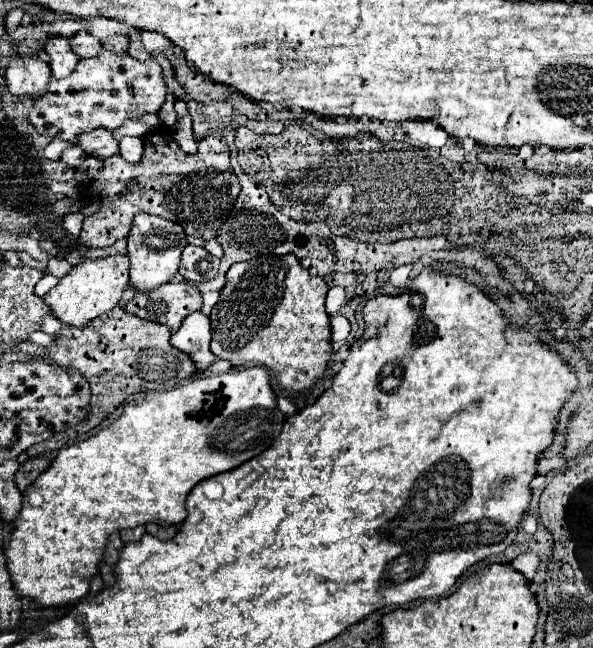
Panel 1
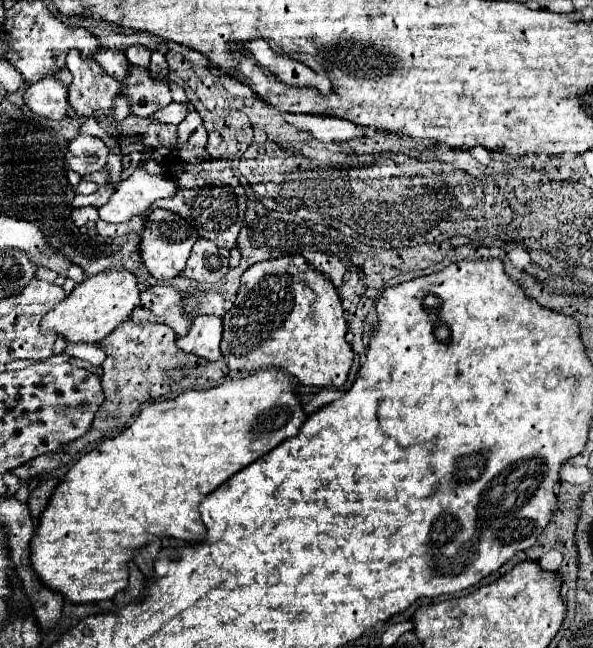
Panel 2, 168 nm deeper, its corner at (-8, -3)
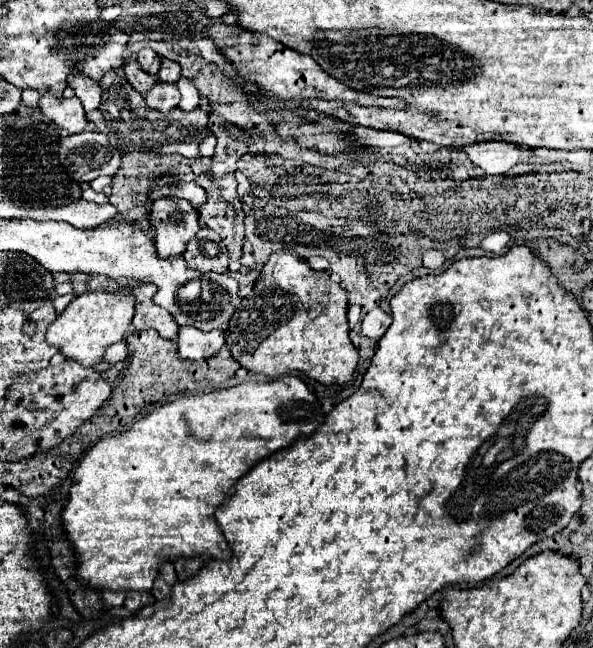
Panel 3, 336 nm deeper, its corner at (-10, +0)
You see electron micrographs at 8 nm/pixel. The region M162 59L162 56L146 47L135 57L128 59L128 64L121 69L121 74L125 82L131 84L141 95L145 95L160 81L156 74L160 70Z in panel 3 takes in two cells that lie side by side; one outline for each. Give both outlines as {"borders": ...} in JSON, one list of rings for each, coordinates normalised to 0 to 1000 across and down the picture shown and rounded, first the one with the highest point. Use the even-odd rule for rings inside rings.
{"borders":[[[[255,74],[238,76],[228,86],[229,96],[234,97],[238,106],[251,114],[263,116],[273,97],[273,86],[266,86]]],[[[228,88],[216,91],[216,99],[211,99],[204,106],[211,127],[221,130],[228,139],[233,139],[238,147],[245,147],[248,140],[255,140],[260,136],[260,130],[268,128],[265,116],[243,111],[229,96]]]]}

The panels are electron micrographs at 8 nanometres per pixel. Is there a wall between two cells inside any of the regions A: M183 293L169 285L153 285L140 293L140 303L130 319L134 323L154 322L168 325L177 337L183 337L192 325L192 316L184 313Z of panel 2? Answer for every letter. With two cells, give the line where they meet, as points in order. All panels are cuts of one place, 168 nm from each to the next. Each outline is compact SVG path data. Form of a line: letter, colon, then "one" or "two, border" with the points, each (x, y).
A: one

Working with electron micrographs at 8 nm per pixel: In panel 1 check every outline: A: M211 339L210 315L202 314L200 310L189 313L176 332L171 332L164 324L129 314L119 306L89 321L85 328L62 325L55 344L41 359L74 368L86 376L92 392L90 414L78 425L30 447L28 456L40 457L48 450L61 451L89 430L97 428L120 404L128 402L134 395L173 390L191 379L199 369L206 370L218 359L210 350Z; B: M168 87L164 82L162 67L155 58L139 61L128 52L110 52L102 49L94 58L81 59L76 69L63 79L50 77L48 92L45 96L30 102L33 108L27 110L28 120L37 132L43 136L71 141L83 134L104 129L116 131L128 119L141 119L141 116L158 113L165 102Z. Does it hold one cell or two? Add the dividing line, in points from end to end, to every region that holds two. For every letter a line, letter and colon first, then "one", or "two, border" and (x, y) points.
A: two, border (172, 332), (169, 338), (170, 343), (174, 347), (181, 349), (198, 369)
B: one

